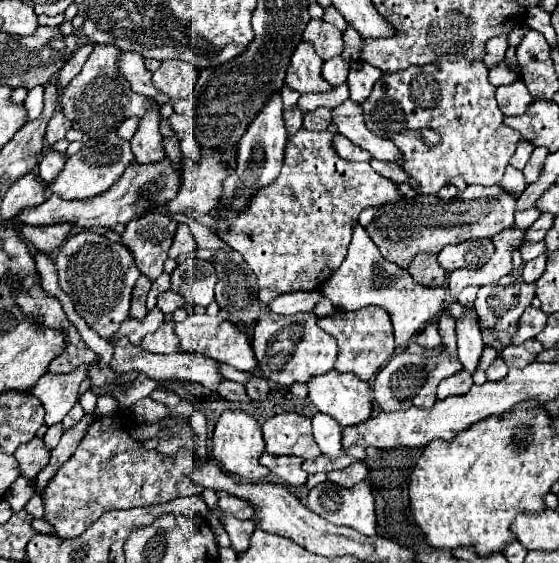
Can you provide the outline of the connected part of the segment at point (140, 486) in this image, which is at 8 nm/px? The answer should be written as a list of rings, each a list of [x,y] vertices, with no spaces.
[[[121,415],[113,417],[103,417],[99,421],[93,421],[91,427],[87,429],[85,437],[81,439],[75,455],[65,461],[59,471],[51,477],[47,487],[43,489],[43,507],[45,515],[43,519],[53,525],[55,535],[61,539],[67,537],[77,537],[83,531],[87,531],[105,511],[113,509],[131,509],[131,507],[149,507],[149,505],[161,505],[167,501],[173,501],[177,497],[187,497],[187,495],[201,495],[203,485],[193,483],[191,479],[191,469],[193,469],[193,455],[189,449],[183,449],[183,453],[177,453],[175,457],[161,457],[155,451],[147,451],[141,441],[135,441],[129,437],[129,433],[115,423],[121,421]]]

